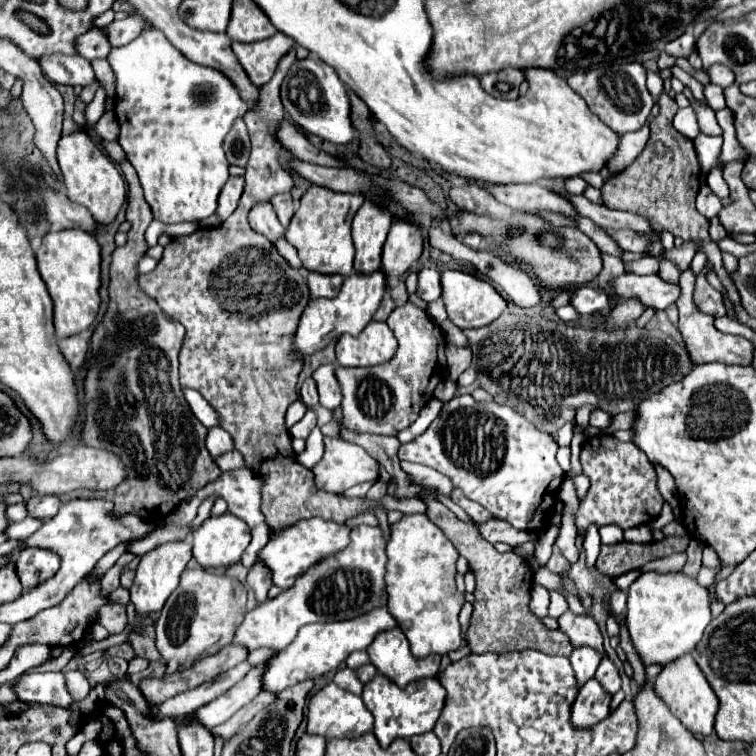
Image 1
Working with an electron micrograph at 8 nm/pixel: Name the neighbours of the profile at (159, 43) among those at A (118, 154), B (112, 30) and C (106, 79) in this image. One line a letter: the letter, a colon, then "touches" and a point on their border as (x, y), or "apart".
A: touches (122, 149)
B: touches (132, 40)
C: touches (115, 77)

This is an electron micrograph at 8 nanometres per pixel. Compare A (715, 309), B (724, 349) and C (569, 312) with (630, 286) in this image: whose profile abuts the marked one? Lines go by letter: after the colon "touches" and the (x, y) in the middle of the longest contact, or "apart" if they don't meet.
A: apart
B: touches (679, 292)
C: apart

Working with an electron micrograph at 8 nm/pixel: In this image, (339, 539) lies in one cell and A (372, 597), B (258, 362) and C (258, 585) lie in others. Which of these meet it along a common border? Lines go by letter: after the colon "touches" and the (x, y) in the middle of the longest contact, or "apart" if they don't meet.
A: touches (321, 561)
B: touches (307, 518)
C: touches (267, 568)

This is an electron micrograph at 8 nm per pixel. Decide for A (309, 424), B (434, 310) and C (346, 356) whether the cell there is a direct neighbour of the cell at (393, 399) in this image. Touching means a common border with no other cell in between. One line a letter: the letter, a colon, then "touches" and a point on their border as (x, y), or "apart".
A: apart
B: touches (432, 318)
C: touches (379, 363)

